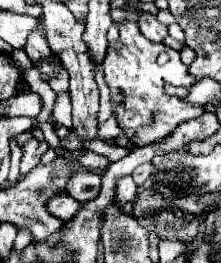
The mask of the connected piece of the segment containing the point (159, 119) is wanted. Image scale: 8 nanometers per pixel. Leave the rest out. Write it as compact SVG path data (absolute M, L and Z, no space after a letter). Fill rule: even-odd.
M123 19L119 23L119 39L107 47L103 71L111 89L111 103L117 123L137 147L157 143L159 139L167 137L179 123L197 118L204 112L199 104L183 103L181 99L165 93L165 83L191 87L195 79L189 77L187 67L179 59L179 51L169 49L163 43L147 41L135 21Z

